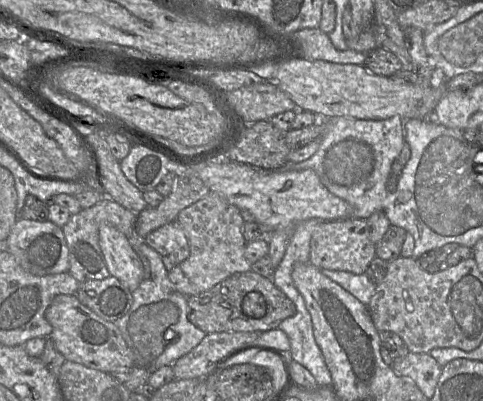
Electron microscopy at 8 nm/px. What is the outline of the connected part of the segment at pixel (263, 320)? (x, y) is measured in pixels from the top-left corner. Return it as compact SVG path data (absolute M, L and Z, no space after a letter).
M253 271L235 273L199 295L187 297L188 320L206 334L219 332L266 332L296 313L294 303L275 286L272 278Z

